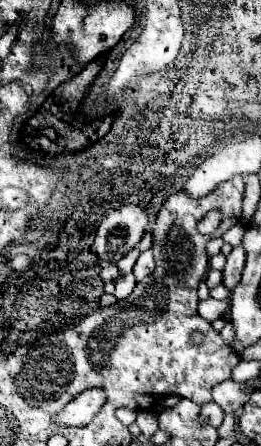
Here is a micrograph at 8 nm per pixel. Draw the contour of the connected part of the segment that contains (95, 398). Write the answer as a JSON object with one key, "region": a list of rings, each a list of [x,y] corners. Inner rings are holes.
{"region":[[[100,388],[81,392],[65,406],[65,410],[61,410],[55,416],[55,422],[65,426],[85,426],[91,422],[91,418],[99,412],[99,408],[102,408],[105,402],[106,396]]]}

